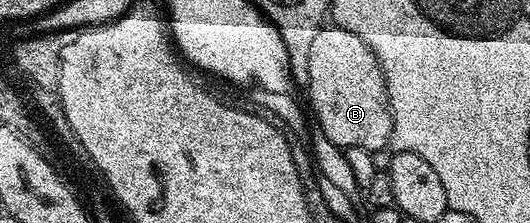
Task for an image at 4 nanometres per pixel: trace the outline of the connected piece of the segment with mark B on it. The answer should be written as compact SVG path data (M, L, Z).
M334 24L324 25L313 36L313 45L309 51L309 80L305 93L311 97L311 110L315 113L318 129L323 130L325 136L333 144L349 148L365 148L372 152L387 150L391 145L393 132L393 116L389 104L389 92L385 84L385 76L381 72L381 64L375 58L375 53L361 40L361 36L350 34L348 30Z

